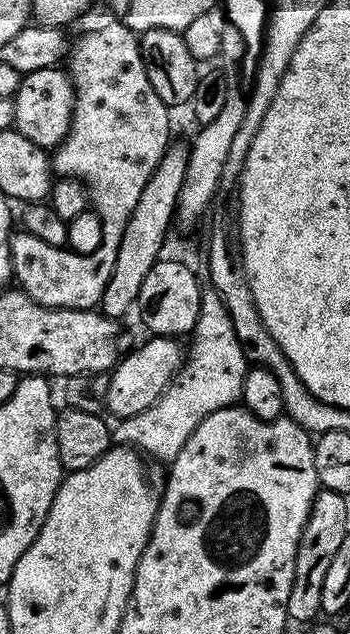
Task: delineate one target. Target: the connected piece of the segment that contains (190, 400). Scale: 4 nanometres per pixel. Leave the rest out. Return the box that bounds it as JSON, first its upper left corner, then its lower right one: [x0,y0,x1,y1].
[111,282,251,462]

